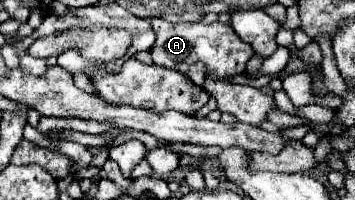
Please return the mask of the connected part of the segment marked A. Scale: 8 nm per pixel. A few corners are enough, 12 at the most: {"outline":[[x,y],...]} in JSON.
{"outline":[[152,19],[154,65],[242,75],[254,49],[218,21]]}

